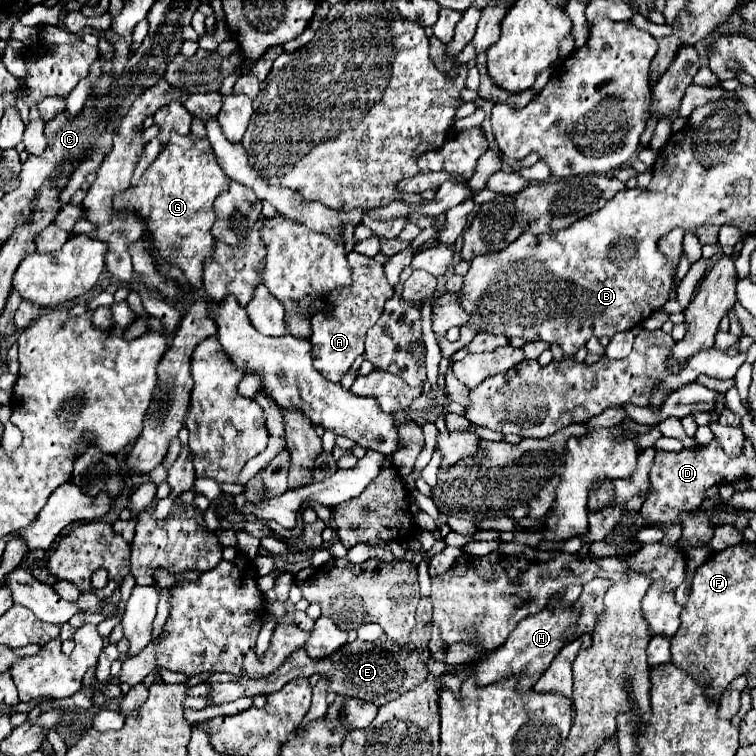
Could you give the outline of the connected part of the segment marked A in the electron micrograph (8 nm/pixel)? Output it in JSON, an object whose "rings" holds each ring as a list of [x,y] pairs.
{"rings":[[[358,252],[348,254],[348,262],[352,268],[352,284],[348,288],[332,290],[326,298],[326,310],[312,314],[312,358],[314,368],[328,378],[330,382],[340,382],[342,376],[348,372],[350,364],[364,352],[364,336],[368,328],[376,324],[384,310],[384,302],[394,294],[394,288],[386,282],[382,264],[374,258],[368,258]]]}

